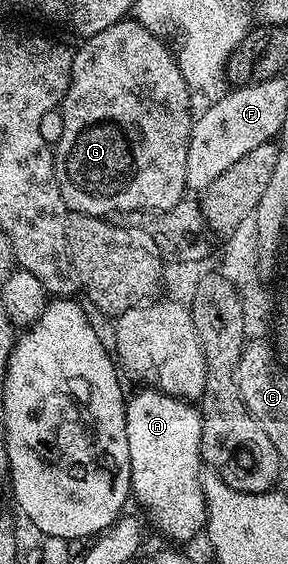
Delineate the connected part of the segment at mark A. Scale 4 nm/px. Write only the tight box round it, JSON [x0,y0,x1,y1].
[125,388,206,543]

